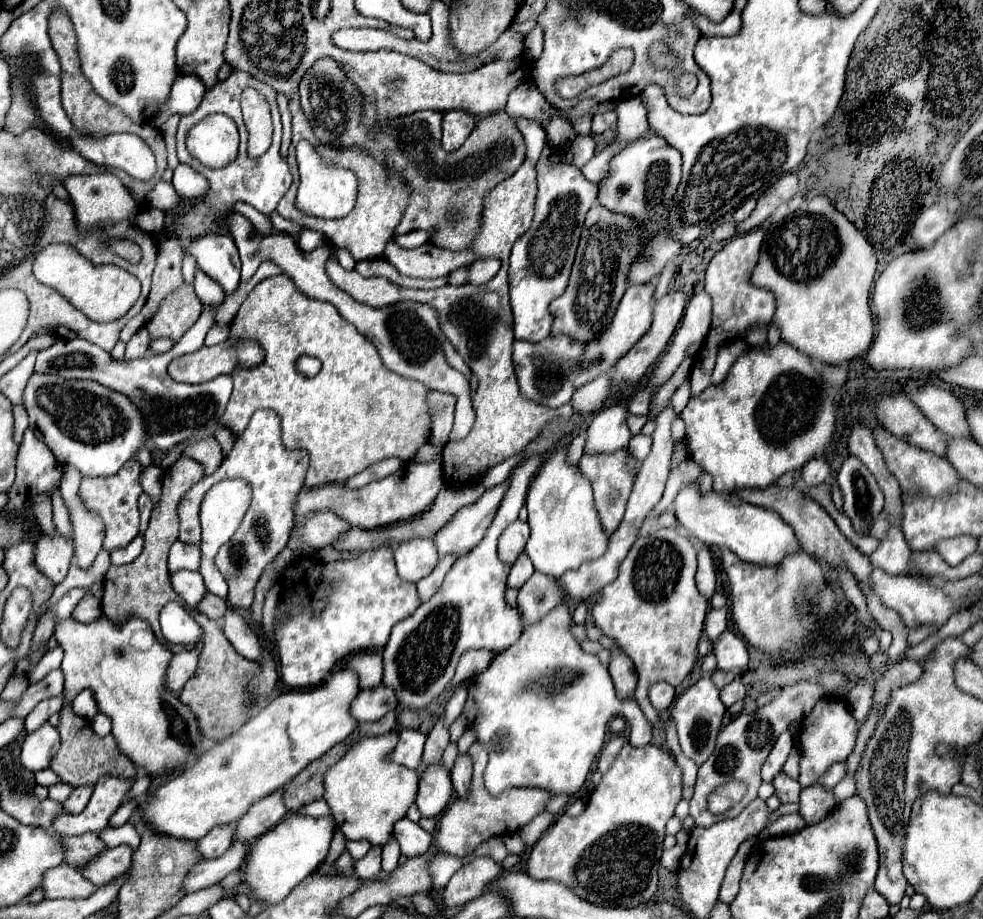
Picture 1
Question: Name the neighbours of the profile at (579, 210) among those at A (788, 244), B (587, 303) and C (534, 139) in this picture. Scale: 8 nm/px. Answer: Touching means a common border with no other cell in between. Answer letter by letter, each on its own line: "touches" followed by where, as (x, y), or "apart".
A: apart
B: touches (570, 271)
C: touches (542, 149)

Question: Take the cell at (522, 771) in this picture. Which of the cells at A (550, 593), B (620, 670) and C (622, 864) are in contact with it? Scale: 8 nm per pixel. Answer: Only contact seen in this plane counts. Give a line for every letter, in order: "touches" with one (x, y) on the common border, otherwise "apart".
A: touches (545, 614)
B: touches (615, 687)
C: touches (637, 747)

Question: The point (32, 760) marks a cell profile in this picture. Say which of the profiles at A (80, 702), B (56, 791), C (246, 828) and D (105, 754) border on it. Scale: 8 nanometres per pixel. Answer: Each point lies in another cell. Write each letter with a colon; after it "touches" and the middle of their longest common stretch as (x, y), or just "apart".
A: apart
B: apart
C: apart
D: touches (59, 746)

